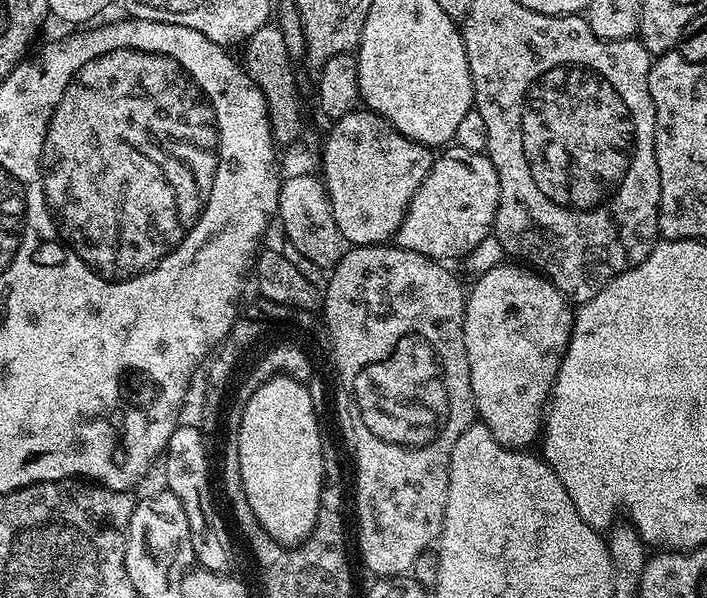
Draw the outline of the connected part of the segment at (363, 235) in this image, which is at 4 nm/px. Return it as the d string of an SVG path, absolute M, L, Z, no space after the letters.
M353 110L347 112L342 119L335 121L331 127L332 129L329 130L328 137L324 136L322 140L320 167L322 169L324 189L328 191L330 206L334 210L334 222L338 222L338 230L344 235L345 241L352 246L359 246L361 244L382 244L391 241L393 237L395 237L396 231L400 228L402 218L408 213L408 207L414 198L414 194L418 190L418 186L424 181L426 174L430 170L430 166L434 159L433 149L427 148L425 144L419 144L410 138L406 138L386 118L382 118L376 112L367 110Z

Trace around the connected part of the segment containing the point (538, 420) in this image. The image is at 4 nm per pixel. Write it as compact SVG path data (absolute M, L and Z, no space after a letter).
M512 262L500 264L494 270L475 277L473 284L476 285L470 288L464 302L464 341L476 415L502 446L524 450L532 446L528 444L541 439L552 383L570 342L574 308L547 276Z

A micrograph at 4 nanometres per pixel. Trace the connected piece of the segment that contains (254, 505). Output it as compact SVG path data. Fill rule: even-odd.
M285 375L272 376L264 384L254 390L254 394L245 403L245 410L242 413L241 425L238 427L238 466L240 467L240 477L242 478L242 490L246 502L250 502L250 510L254 510L254 518L264 528L264 533L277 540L279 544L285 546L299 546L301 542L308 539L312 532L312 527L316 525L318 510L320 509L320 495L324 489L324 456L323 446L326 443L325 437L320 437L320 420L316 417L316 404L312 401L312 396L308 393L309 385L302 381L295 380L294 377Z

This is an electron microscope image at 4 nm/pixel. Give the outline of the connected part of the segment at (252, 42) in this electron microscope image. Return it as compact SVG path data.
M272 22L265 23L243 45L242 51L242 63L248 70L248 76L262 90L268 103L268 121L272 124L275 143L280 146L294 144L302 135L304 116L300 113L300 92L292 81L294 60L287 54L279 27Z

